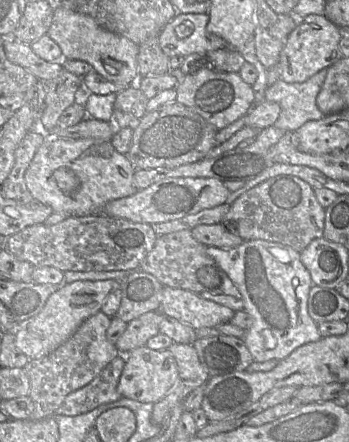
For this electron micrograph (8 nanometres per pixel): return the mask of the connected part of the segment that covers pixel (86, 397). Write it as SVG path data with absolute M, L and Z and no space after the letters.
M120 352L89 384L70 393L55 414L75 416L122 398L118 384L128 358L124 353L130 352Z

